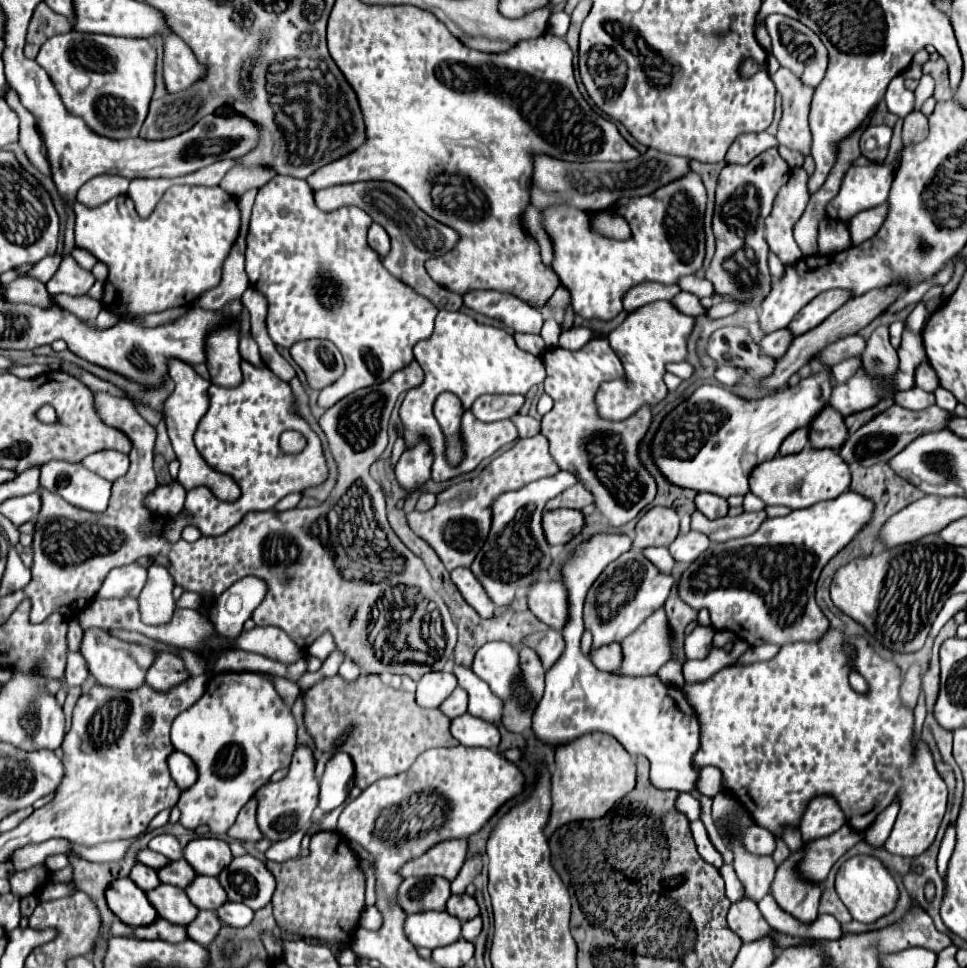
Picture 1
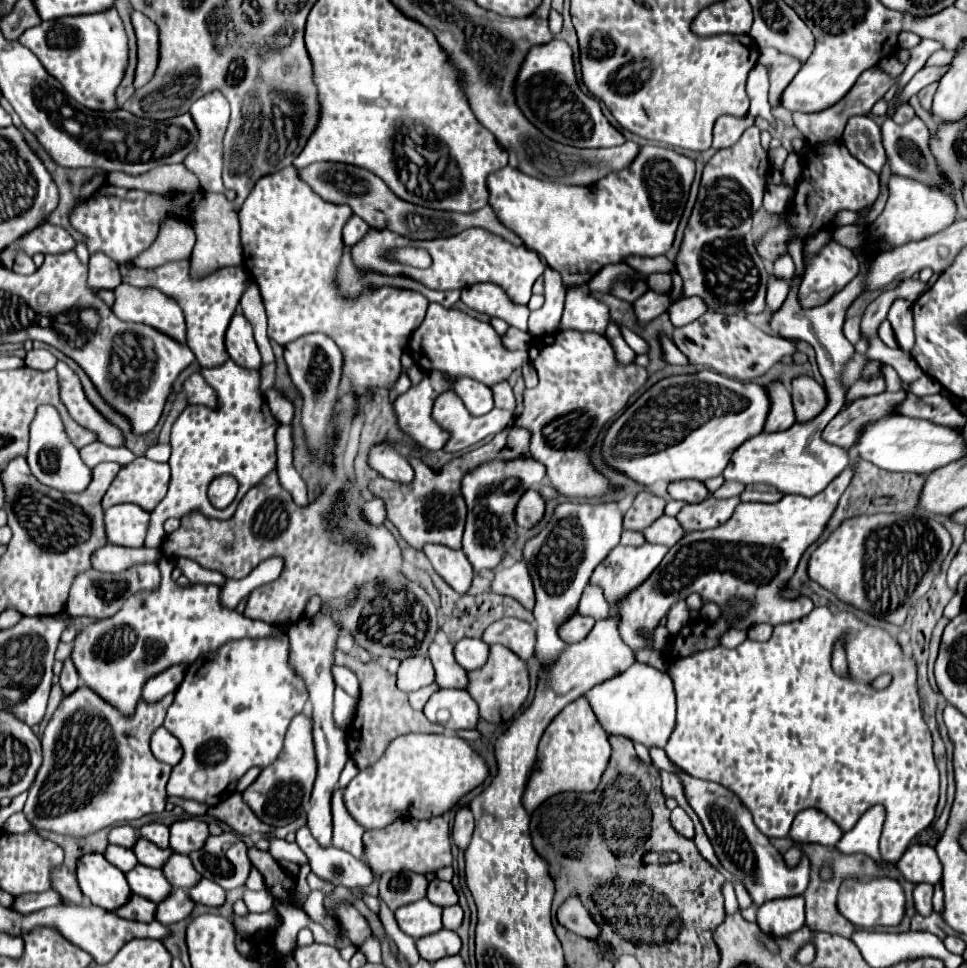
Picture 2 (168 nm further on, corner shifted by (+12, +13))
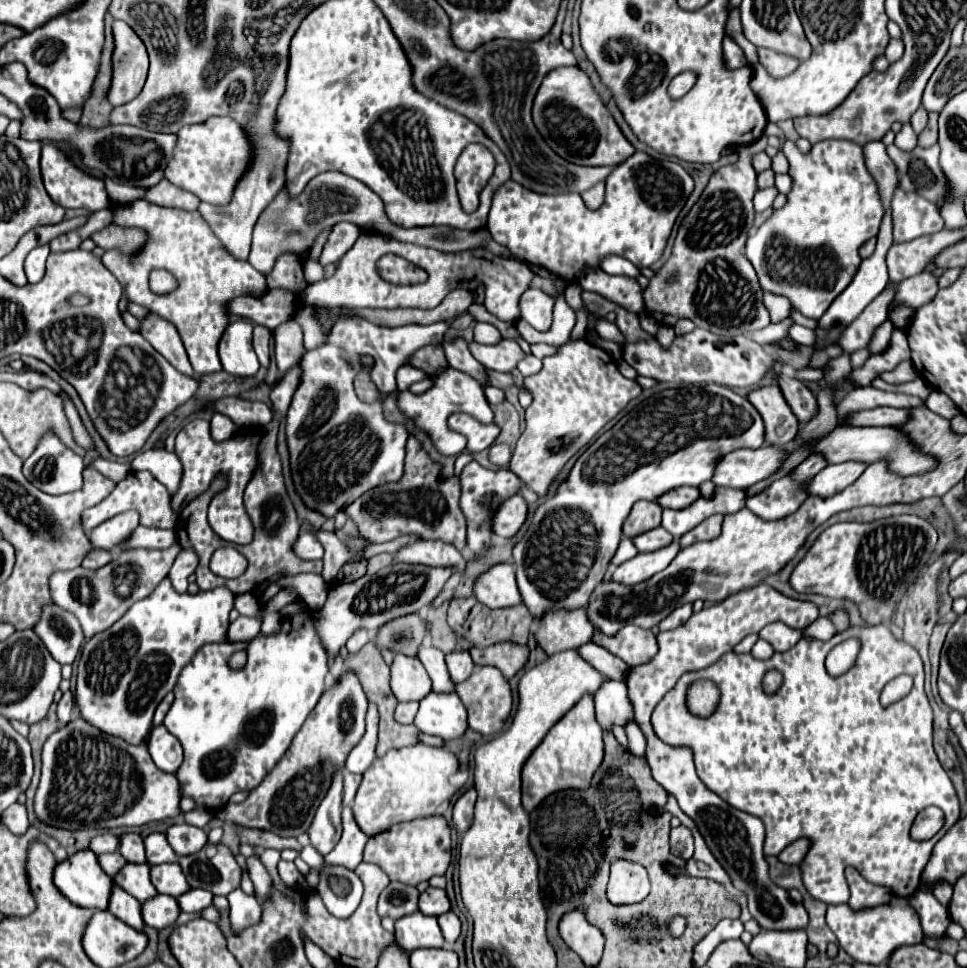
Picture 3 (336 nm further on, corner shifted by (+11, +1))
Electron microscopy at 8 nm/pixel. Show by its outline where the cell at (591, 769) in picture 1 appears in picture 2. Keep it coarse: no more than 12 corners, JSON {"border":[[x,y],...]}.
{"border":[[577,698],[547,726],[523,806],[593,792],[609,734]]}

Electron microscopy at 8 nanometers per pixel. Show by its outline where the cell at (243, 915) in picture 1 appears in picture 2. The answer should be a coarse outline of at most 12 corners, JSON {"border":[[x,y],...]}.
{"border":[[205,880],[189,890],[197,904],[219,908],[225,902],[225,890]]}

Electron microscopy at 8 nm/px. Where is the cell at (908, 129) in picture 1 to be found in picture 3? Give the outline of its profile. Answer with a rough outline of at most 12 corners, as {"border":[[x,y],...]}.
{"border":[[920,106],[912,116],[914,132],[920,132],[928,124],[928,112]]}

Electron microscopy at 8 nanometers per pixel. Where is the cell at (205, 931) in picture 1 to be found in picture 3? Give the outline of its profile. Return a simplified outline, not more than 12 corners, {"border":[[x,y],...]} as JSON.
{"border":[[166,894],[142,902],[142,920],[156,930],[172,926],[180,908]]}

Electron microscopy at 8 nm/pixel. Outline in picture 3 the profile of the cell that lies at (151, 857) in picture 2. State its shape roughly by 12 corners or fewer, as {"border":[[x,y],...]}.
{"border":[[122,834],[118,852],[128,862],[146,862],[138,834]]}

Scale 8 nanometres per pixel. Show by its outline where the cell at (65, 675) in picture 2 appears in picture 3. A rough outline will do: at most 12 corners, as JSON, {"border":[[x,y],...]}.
{"border":[[64,692],[58,702],[58,722],[66,726],[72,720],[74,696]]}

